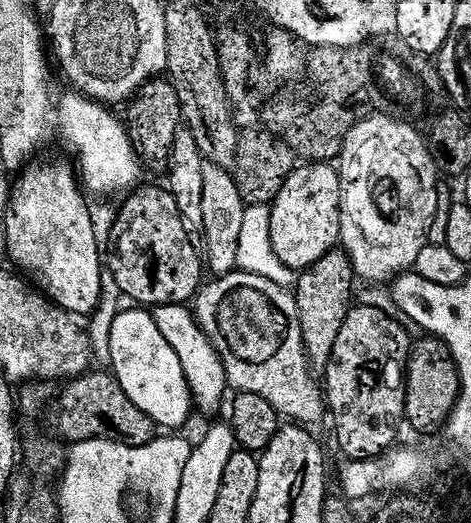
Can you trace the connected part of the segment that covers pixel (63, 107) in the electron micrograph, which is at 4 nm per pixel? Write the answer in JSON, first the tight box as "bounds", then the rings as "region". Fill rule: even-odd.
{"bounds":[59,92,141,194],"region":[[[78,92],[70,93],[59,102],[59,130],[79,157],[77,170],[81,175],[82,185],[88,191],[96,190],[99,194],[111,194],[114,190],[130,191],[140,181],[141,163],[128,134],[128,127],[120,119],[119,123],[107,111],[110,109],[106,105],[85,98]]]}

